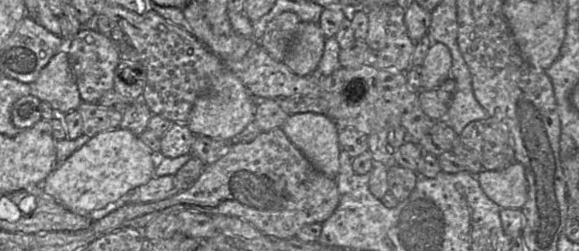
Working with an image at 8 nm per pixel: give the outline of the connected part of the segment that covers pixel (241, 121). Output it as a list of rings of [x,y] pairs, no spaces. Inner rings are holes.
[[[224,69],[215,78],[211,89],[199,96],[190,111],[187,125],[194,135],[205,135],[223,141],[233,141],[254,121],[257,100],[230,70]]]

